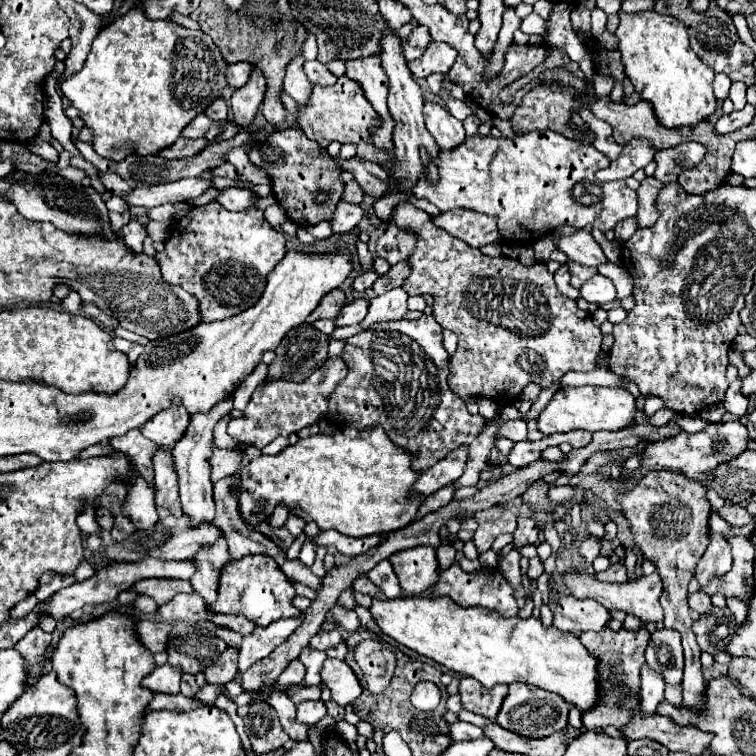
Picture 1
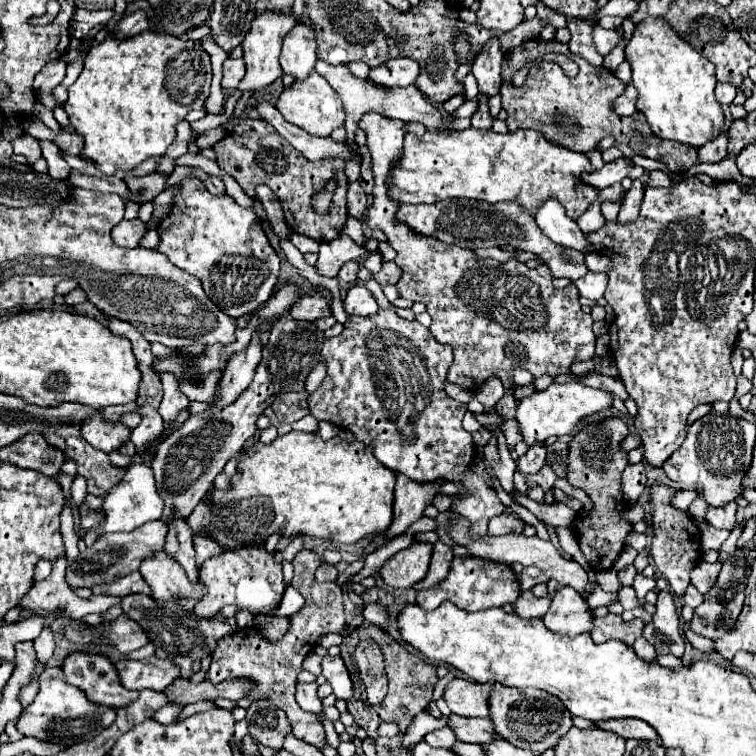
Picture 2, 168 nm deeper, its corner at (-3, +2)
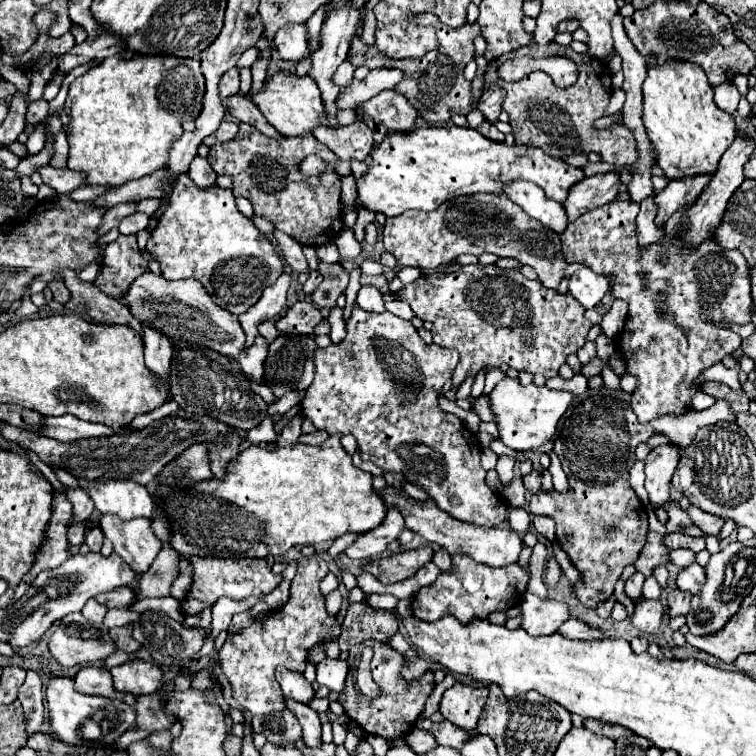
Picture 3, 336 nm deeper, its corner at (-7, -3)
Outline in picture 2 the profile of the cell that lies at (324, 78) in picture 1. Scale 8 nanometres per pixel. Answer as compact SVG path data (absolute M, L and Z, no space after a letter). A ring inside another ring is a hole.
M322 60L316 62L316 72L328 80L328 84L340 94L340 98L344 102L344 108L348 108L348 124L344 124L344 128L346 128L346 142L356 142L356 132L358 132L358 126L356 124L358 124L360 116L366 110L376 110L376 112L380 112L384 116L398 118L402 122L410 122L410 120L422 122L426 126L426 130L428 132L434 132L434 134L446 134L446 132L470 128L470 120L468 118L454 118L452 124L446 126L444 124L444 118L446 116L442 114L442 110L436 104L432 104L430 100L426 100L416 86L406 86L406 88L380 88L380 86L370 86L370 84L366 84L366 80L360 80L360 78L352 76L346 66L332 66L332 64L326 64Z

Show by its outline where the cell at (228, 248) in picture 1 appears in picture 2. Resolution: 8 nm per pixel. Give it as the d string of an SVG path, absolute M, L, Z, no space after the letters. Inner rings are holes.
M184 178L182 180L182 190L174 198L174 206L172 206L170 216L158 224L158 234L162 240L158 250L164 252L172 264L176 264L184 272L196 276L202 282L206 296L230 318L238 320L246 314L256 312L270 298L272 288L278 282L280 256L270 246L268 236L262 228L262 222L254 214L254 210L238 206L230 196L216 198L216 196L208 194L206 186L198 178Z

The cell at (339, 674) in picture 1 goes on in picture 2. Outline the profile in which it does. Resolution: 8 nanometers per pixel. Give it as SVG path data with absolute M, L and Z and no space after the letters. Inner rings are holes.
M324 656L322 674L330 682L336 698L340 698L340 700L350 700L352 698L352 694L354 694L352 680L350 680L350 674L348 674L340 656Z

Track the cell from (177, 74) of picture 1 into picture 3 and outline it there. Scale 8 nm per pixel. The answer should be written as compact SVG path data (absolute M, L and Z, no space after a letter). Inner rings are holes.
M108 57L104 59L98 67L86 71L82 77L76 77L70 85L64 111L68 111L70 125L68 125L68 143L70 143L70 153L68 153L68 169L80 171L86 175L86 185L102 185L102 187L112 187L112 185L124 185L132 179L140 179L150 175L152 171L158 171L164 167L164 159L168 159L168 147L172 141L176 141L184 131L182 123L184 121L194 121L200 111L202 111L202 97L204 97L204 75L200 71L200 61L198 59L152 59L152 57L140 57L140 59L120 59L120 57Z

